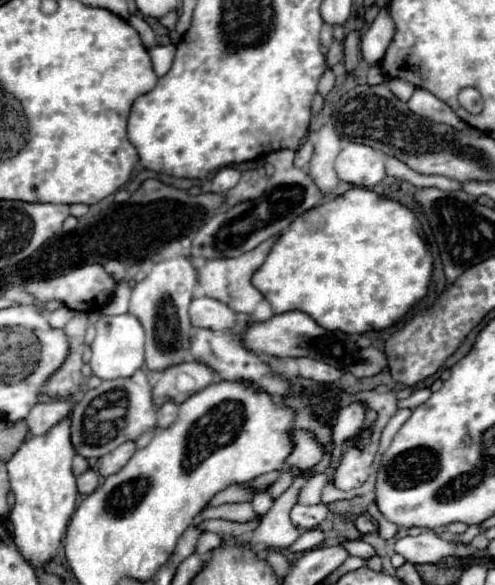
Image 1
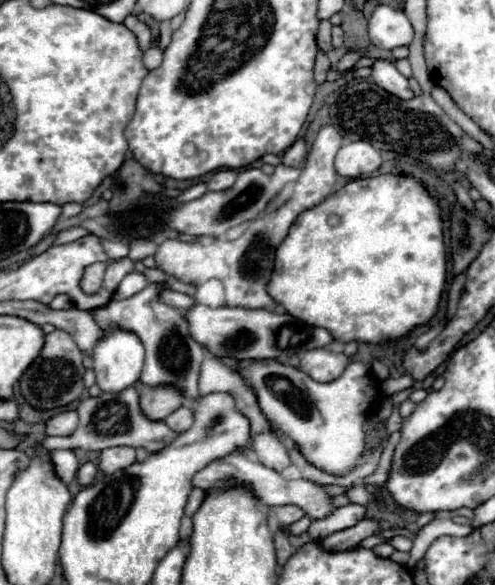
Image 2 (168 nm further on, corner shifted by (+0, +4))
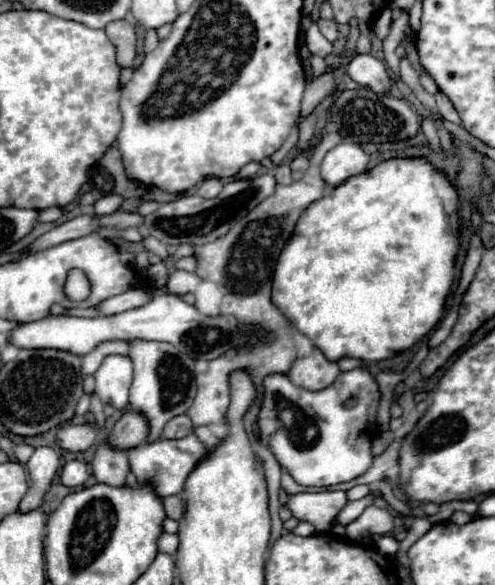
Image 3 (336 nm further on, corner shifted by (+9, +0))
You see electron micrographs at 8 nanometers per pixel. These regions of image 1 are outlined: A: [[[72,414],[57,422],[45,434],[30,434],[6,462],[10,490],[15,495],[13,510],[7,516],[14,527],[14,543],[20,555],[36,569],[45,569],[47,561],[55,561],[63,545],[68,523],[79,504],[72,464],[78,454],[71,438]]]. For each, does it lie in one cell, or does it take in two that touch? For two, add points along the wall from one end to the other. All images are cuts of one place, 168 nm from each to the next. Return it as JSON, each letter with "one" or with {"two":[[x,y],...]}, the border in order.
{"A":"one"}

